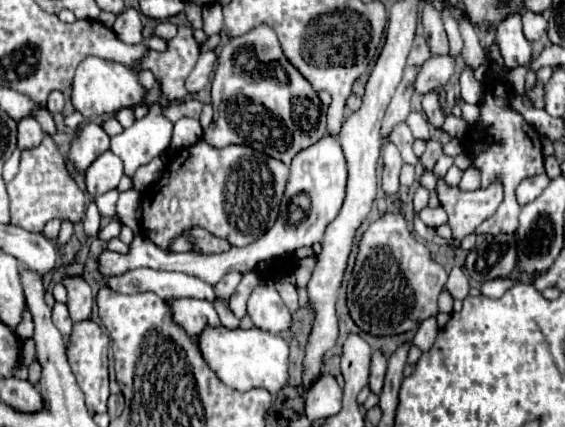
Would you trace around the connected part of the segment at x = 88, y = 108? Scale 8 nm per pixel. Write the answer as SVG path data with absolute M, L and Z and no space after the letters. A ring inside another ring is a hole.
M86 57L76 69L76 77L72 85L72 105L86 119L114 115L120 107L136 107L142 97L144 97L144 89L138 85L136 73L124 69L124 65L120 63L112 63L100 57Z

